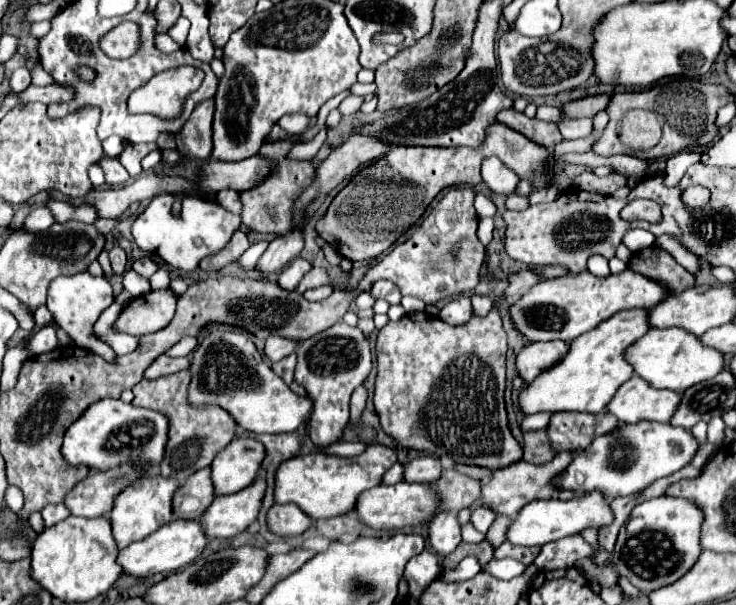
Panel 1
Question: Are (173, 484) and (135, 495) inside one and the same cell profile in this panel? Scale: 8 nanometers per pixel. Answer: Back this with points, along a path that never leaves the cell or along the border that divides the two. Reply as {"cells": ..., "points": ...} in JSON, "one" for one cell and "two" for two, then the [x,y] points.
{"cells":"one","points":[[155,480]]}

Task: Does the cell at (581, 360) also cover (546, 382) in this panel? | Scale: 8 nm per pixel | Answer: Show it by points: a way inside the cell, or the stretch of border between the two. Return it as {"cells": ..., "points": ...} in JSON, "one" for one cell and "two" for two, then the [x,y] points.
{"cells":"one","points":[[563,374]]}

